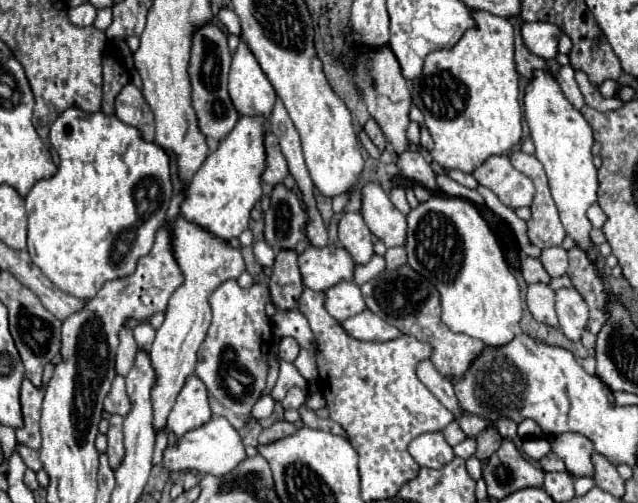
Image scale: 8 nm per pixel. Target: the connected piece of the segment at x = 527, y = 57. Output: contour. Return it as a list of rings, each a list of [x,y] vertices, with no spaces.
[[[509,17],[513,29],[515,29],[515,65],[517,65],[517,71],[519,75],[523,75],[525,79],[531,79],[531,73],[533,69],[545,69],[545,59],[533,55],[523,39],[521,39],[521,19],[519,17]]]

